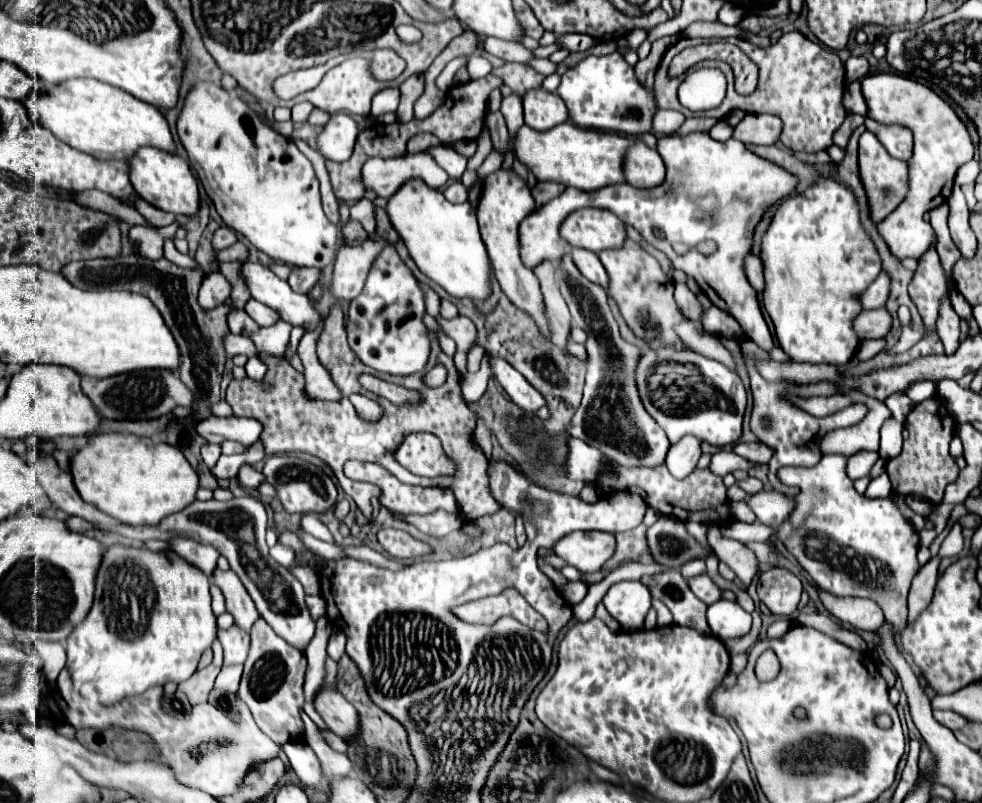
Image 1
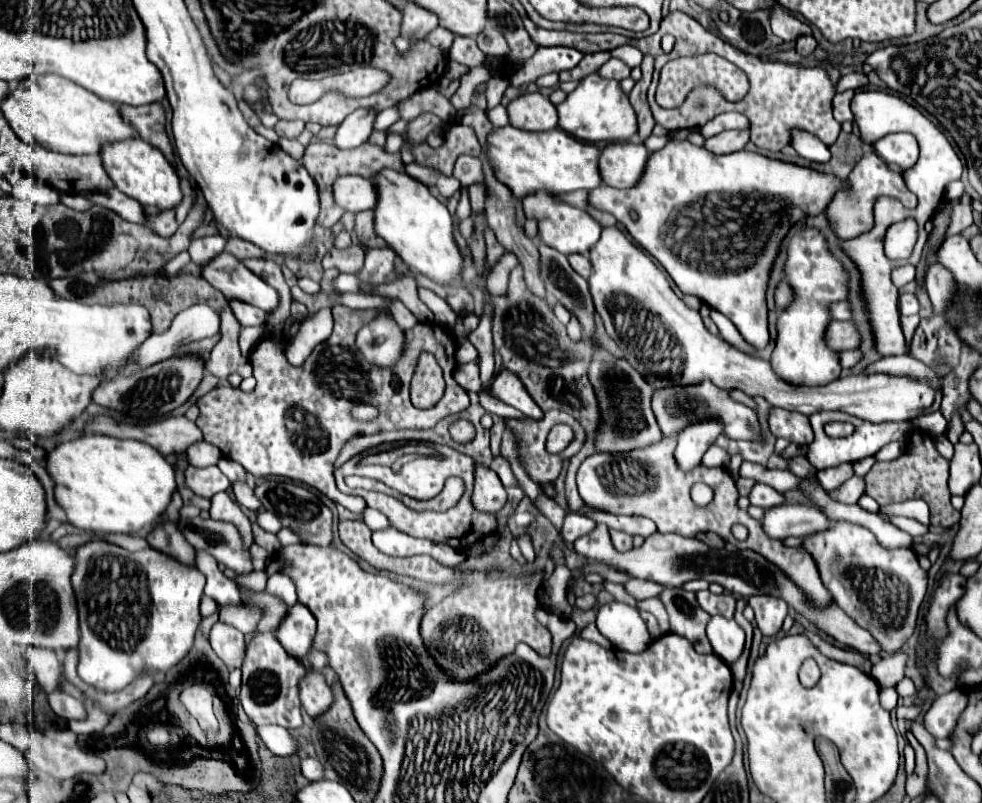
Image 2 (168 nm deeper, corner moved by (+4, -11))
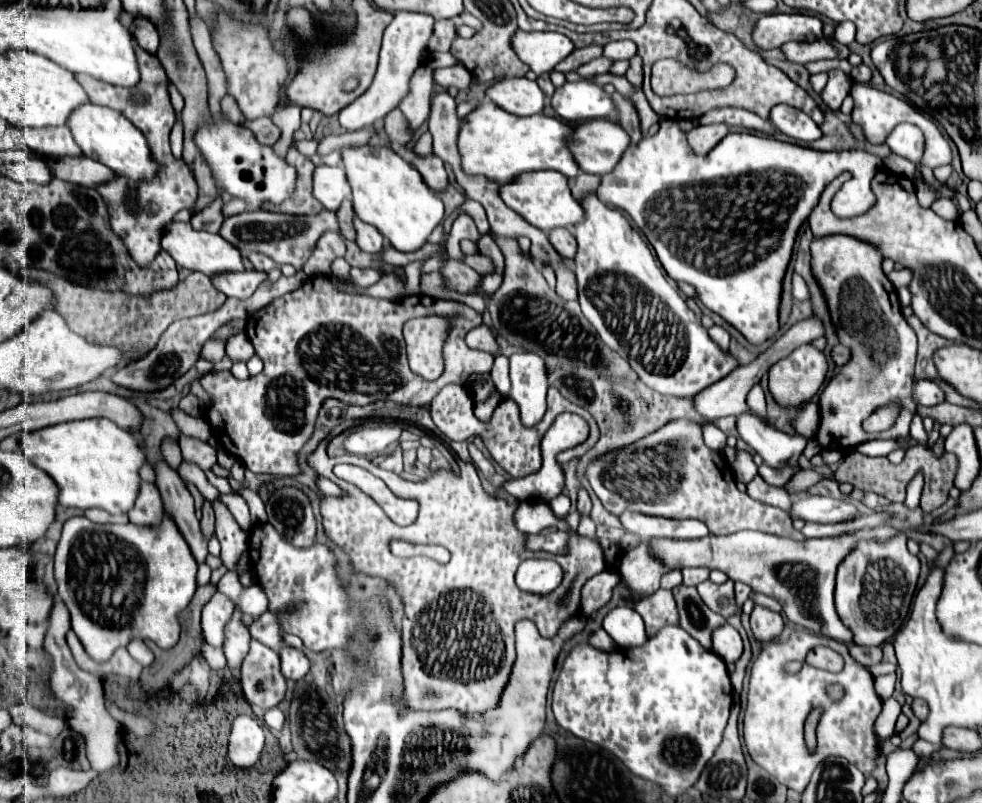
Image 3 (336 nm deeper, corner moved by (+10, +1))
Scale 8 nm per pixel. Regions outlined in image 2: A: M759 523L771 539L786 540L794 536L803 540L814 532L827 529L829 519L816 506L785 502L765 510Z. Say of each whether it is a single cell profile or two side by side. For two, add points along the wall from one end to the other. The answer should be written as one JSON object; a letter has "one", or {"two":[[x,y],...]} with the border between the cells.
{"A":"one"}

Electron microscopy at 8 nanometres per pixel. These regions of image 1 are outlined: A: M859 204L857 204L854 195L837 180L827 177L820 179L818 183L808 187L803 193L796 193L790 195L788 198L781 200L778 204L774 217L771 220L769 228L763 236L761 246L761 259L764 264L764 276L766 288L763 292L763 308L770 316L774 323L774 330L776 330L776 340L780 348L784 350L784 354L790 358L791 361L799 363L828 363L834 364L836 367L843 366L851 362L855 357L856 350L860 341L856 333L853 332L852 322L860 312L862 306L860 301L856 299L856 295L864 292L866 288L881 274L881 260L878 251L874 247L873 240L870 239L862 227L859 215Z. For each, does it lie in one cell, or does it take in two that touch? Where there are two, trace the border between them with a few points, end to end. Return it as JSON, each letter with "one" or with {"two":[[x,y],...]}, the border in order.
{"A":"one"}

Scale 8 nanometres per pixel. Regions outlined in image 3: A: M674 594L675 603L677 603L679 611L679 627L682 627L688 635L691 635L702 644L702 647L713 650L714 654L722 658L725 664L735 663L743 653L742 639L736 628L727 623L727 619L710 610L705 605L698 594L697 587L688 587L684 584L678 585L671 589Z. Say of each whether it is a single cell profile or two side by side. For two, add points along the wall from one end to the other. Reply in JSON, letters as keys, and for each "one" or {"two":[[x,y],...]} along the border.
{"A":{"two":[[726,623],[718,626],[712,632],[711,649]]}}

